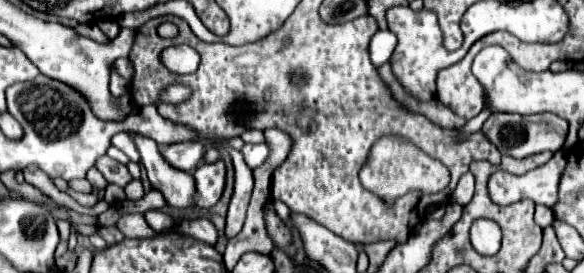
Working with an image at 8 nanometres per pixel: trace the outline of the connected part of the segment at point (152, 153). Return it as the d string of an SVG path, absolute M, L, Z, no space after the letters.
M128 132L128 136L136 144L136 150L140 154L140 162L148 172L150 184L166 196L168 204L174 208L192 206L194 194L196 194L194 176L170 166L166 162L166 158L162 156L158 144L152 138L142 136L142 134L134 134L134 132Z

